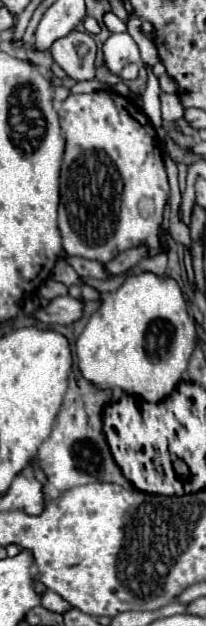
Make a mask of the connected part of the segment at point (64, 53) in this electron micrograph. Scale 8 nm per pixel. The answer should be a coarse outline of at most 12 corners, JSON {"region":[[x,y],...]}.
{"region":[[71,31],[51,47],[75,81],[95,77],[93,37]]}

